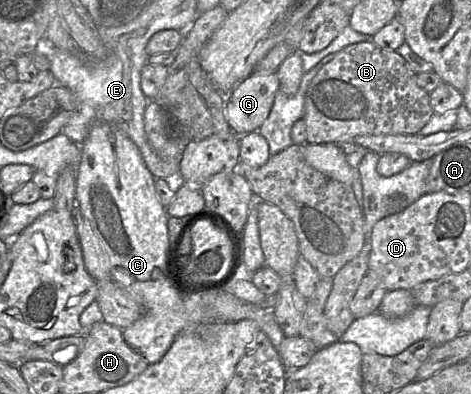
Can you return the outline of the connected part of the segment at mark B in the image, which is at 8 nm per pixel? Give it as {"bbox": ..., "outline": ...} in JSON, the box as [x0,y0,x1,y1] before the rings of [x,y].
{"bbox":[303,41,434,143],"outline":[[[373,41],[346,46],[308,86],[303,115],[306,143],[353,142],[358,135],[417,135],[434,112],[430,93],[418,86],[416,75],[395,50],[383,49]]]}

